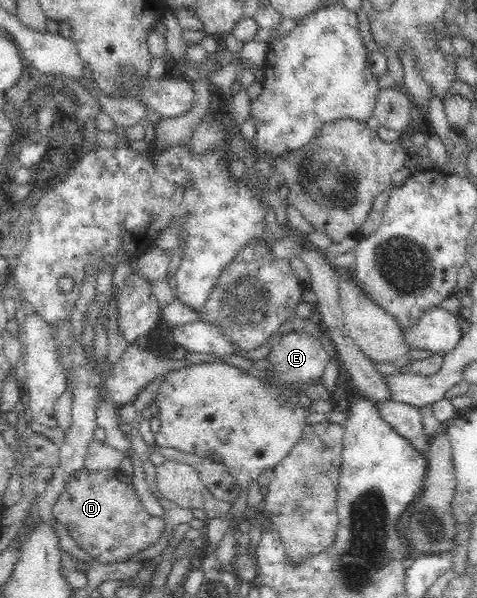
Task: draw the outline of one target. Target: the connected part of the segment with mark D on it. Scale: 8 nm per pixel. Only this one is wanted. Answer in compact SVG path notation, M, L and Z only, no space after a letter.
M79 468L61 488L52 508L52 518L61 523L75 544L101 564L137 560L141 551L153 547L163 536L166 524L143 508L132 483L119 480L117 470L89 472Z

